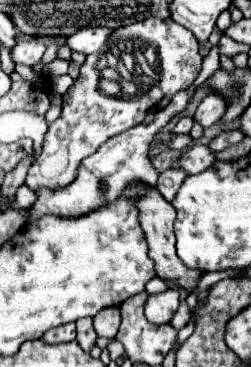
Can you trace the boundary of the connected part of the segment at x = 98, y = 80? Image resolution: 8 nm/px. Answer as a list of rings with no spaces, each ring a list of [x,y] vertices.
[[[148,18],[112,30],[106,44],[104,70],[96,66],[98,60],[100,56],[88,54],[78,80],[62,96],[62,114],[50,124],[42,152],[24,180],[30,190],[68,186],[86,156],[94,154],[108,138],[140,124],[146,114],[166,106],[176,92],[196,80],[202,64],[198,40],[172,18]]]

